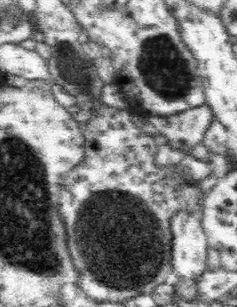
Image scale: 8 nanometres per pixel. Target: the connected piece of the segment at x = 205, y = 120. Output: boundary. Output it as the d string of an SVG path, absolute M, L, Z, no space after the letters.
M206 104L165 118L148 115L142 118L156 128L164 142L184 155L200 153L203 132L212 122L211 109Z

